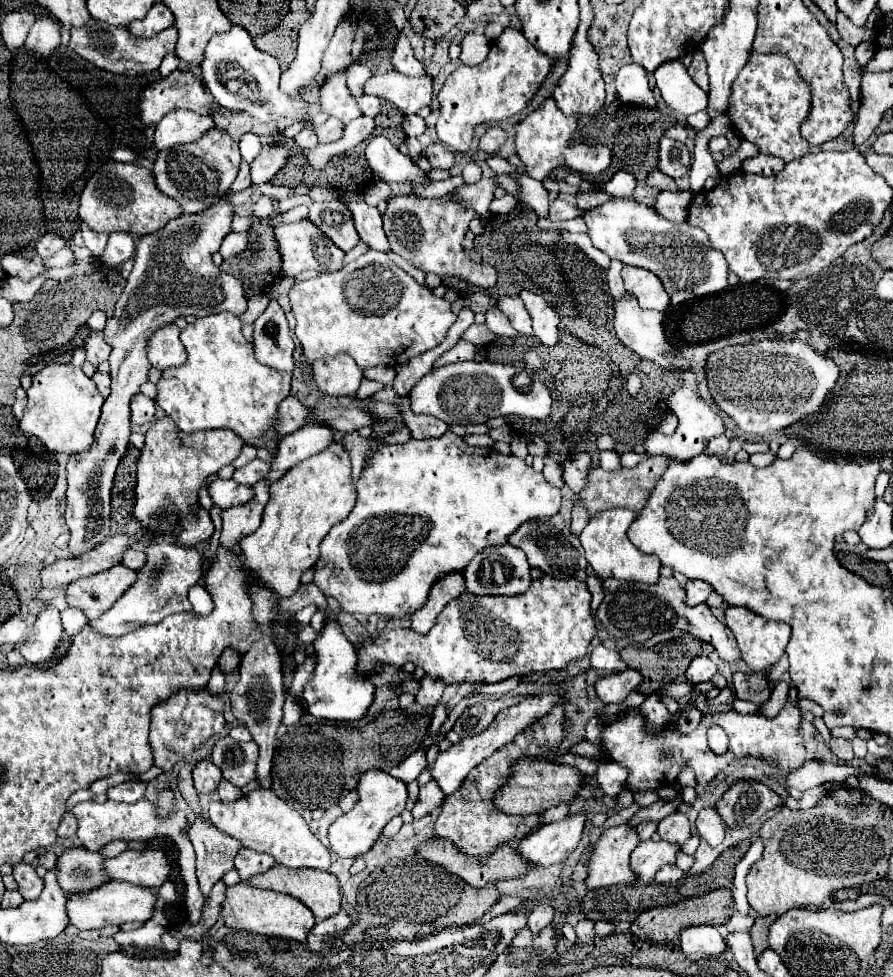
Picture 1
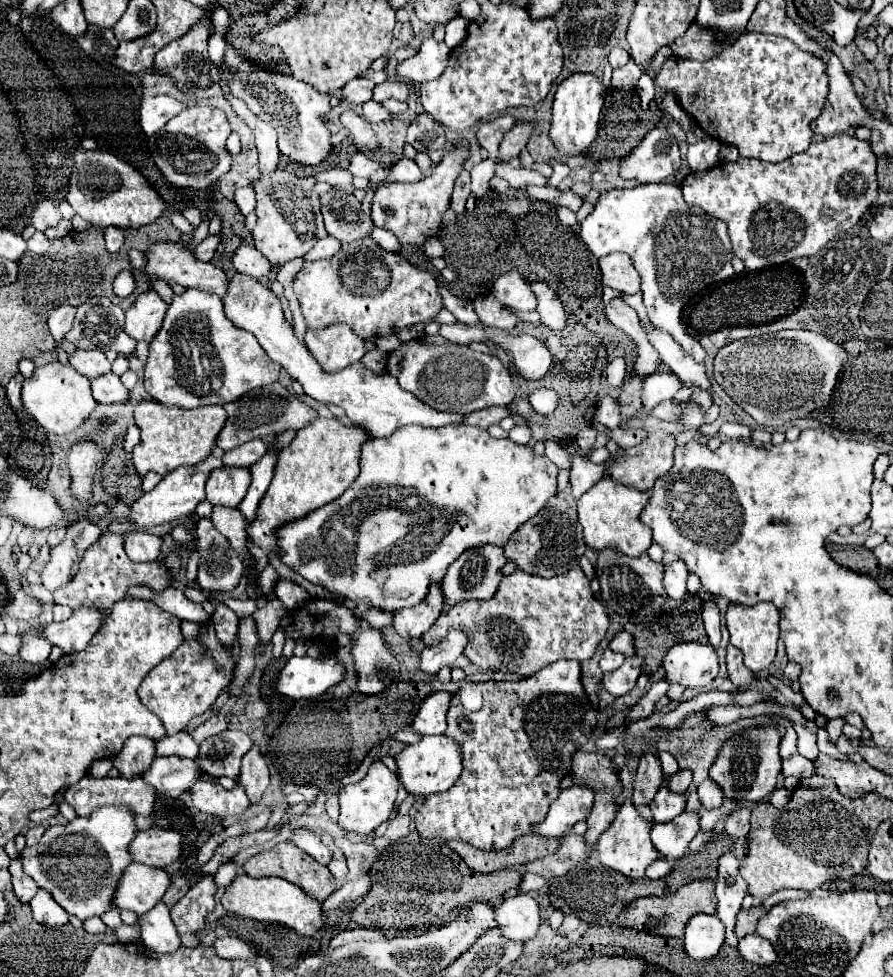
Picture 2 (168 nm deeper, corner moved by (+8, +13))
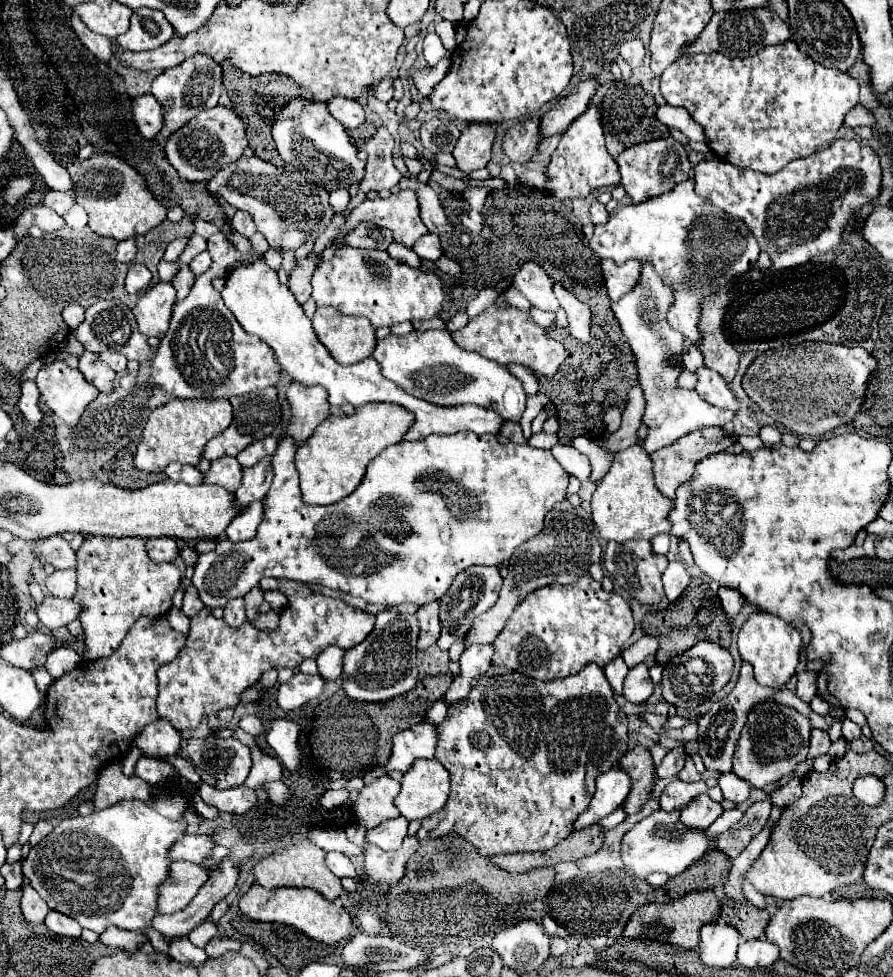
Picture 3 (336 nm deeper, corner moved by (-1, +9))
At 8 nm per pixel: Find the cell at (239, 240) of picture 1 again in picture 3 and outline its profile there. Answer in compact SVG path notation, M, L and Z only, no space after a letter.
M203 251L203 253L199 253L193 261L191 261L191 271L195 273L195 275L201 275L201 273L205 273L207 269L209 269L209 265L211 265L211 257L209 257L209 253L207 251Z

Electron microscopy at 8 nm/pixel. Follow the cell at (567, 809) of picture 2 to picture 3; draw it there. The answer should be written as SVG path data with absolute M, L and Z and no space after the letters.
M613 767L611 771L597 777L597 791L589 803L589 807L575 821L575 829L589 827L599 823L599 819L613 813L621 807L631 791L631 777L623 771L623 767Z

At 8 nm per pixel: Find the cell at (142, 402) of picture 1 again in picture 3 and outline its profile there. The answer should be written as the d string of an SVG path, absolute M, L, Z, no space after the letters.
M83 351L79 357L79 371L85 375L85 379L95 385L99 391L113 391L113 381L115 381L115 371L107 367L97 353Z

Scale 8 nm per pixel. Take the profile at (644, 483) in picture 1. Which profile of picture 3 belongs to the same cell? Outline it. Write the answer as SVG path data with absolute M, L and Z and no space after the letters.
M709 427L709 429L701 429L701 431L695 431L695 433L689 433L689 435L681 437L677 443L651 453L651 459L653 459L653 465L655 465L653 471L655 471L655 485L657 485L657 489L663 495L667 495L669 499L673 499L677 487L681 487L683 483L687 483L693 477L695 465L701 459L705 459L705 457L709 457L713 453L725 451L725 449L733 447L735 443L737 443L737 435L735 433L727 433L721 427Z

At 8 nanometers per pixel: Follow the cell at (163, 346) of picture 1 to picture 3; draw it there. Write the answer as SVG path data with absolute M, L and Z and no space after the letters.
M159 281L151 289L147 289L133 309L139 331L147 337L161 339L167 333L173 305L175 305L175 289L171 283Z

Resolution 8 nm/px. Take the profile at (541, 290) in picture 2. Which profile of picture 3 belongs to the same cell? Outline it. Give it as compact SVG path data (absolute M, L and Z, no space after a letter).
M559 283L553 287L555 295L561 303L561 307L565 309L567 317L569 317L569 327L567 331L581 343L589 343L591 341L591 323L593 323L593 315L587 303L575 299L573 293L569 293L565 287L561 287Z

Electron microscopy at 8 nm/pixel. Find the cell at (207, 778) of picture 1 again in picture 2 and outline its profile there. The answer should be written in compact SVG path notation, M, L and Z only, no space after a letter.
M178 755L154 759L150 769L144 773L144 781L154 785L158 793L170 797L190 791L190 787L198 779L200 779L200 771L196 761Z

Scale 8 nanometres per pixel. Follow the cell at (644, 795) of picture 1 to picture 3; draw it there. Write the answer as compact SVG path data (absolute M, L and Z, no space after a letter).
M661 809L639 821L623 837L621 857L625 861L625 867L637 877L645 877L653 871L661 871L667 873L669 877L675 877L683 873L691 863L701 859L711 845L713 837L709 837L707 831L691 831L691 827L683 827L683 823L679 823L679 811L667 813Z

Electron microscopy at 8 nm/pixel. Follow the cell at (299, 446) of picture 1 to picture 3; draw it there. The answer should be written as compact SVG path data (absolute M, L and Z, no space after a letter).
M263 501L251 503L251 507L245 507L227 527L227 539L235 541L247 541L253 539L257 533L257 527L263 519Z

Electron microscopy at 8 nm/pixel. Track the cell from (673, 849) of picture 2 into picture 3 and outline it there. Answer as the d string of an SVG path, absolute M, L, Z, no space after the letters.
M703 793L703 795L699 795L699 799L693 799L691 803L687 803L687 807L683 807L681 821L687 827L707 829L721 813L723 813L721 803L713 801L709 795Z

